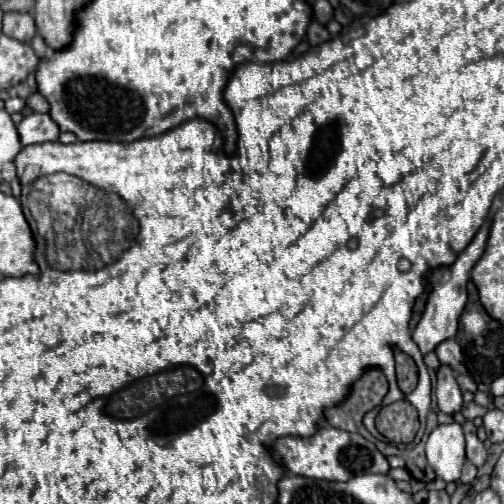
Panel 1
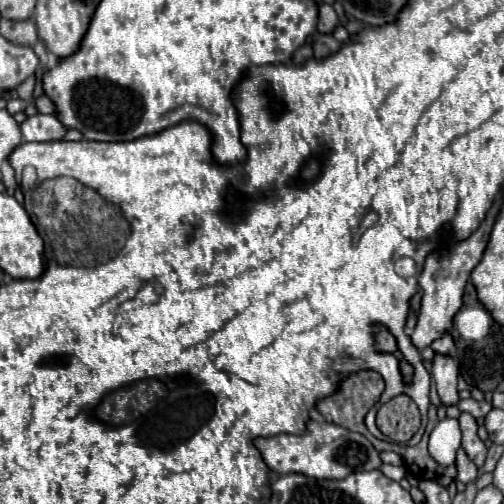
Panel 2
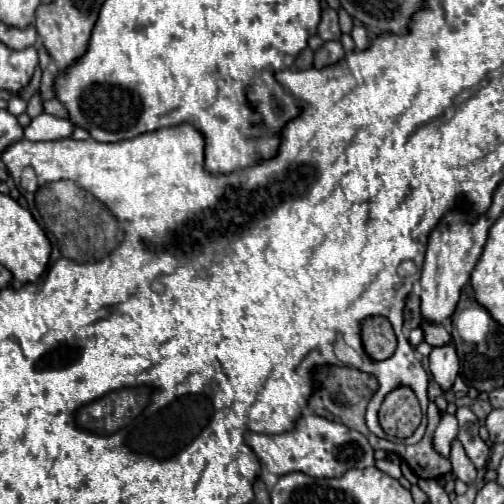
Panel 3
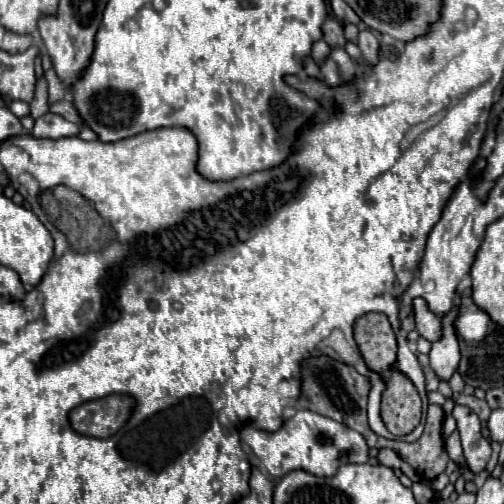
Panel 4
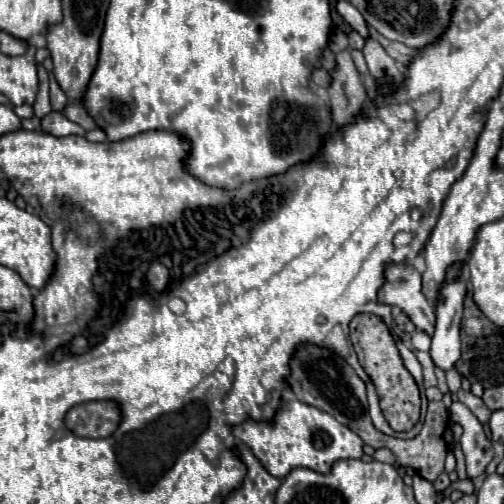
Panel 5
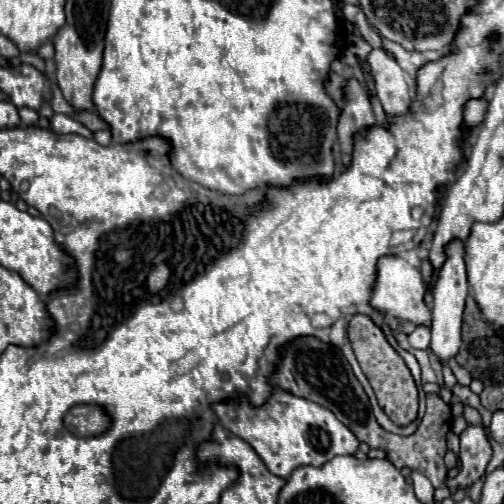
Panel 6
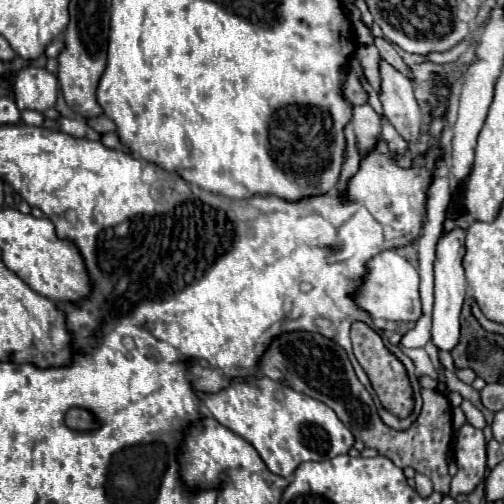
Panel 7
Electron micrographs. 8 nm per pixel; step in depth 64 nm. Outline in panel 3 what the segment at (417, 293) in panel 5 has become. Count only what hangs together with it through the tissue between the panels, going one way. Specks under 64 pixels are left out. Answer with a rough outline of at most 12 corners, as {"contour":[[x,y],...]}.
{"contour":[[422,320],[424,340],[430,346],[448,344],[450,332],[444,324]]}

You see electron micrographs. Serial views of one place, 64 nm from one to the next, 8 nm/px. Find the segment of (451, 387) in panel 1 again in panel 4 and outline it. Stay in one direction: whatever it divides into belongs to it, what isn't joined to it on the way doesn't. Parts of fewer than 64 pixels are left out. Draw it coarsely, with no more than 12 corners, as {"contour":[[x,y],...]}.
{"contour":[[458,304],[442,316],[442,336],[432,342],[430,366],[450,380],[460,362],[454,328]]}

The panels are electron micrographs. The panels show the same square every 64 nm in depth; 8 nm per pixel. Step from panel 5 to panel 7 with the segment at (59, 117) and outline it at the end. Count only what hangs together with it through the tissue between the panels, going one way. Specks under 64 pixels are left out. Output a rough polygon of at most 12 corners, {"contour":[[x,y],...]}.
{"contour":[[60,118],[60,130],[88,140],[100,140],[84,118]]}

